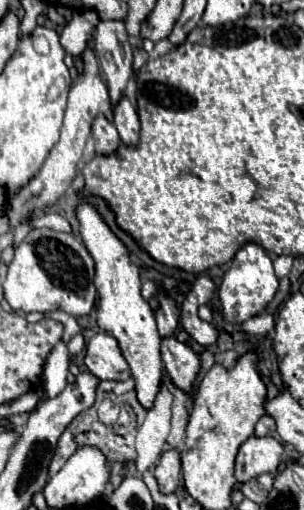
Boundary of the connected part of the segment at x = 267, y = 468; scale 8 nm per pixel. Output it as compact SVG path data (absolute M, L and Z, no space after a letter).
M250 436L236 456L236 480L248 482L260 474L274 474L280 458L282 458L284 446L276 438L256 438Z

